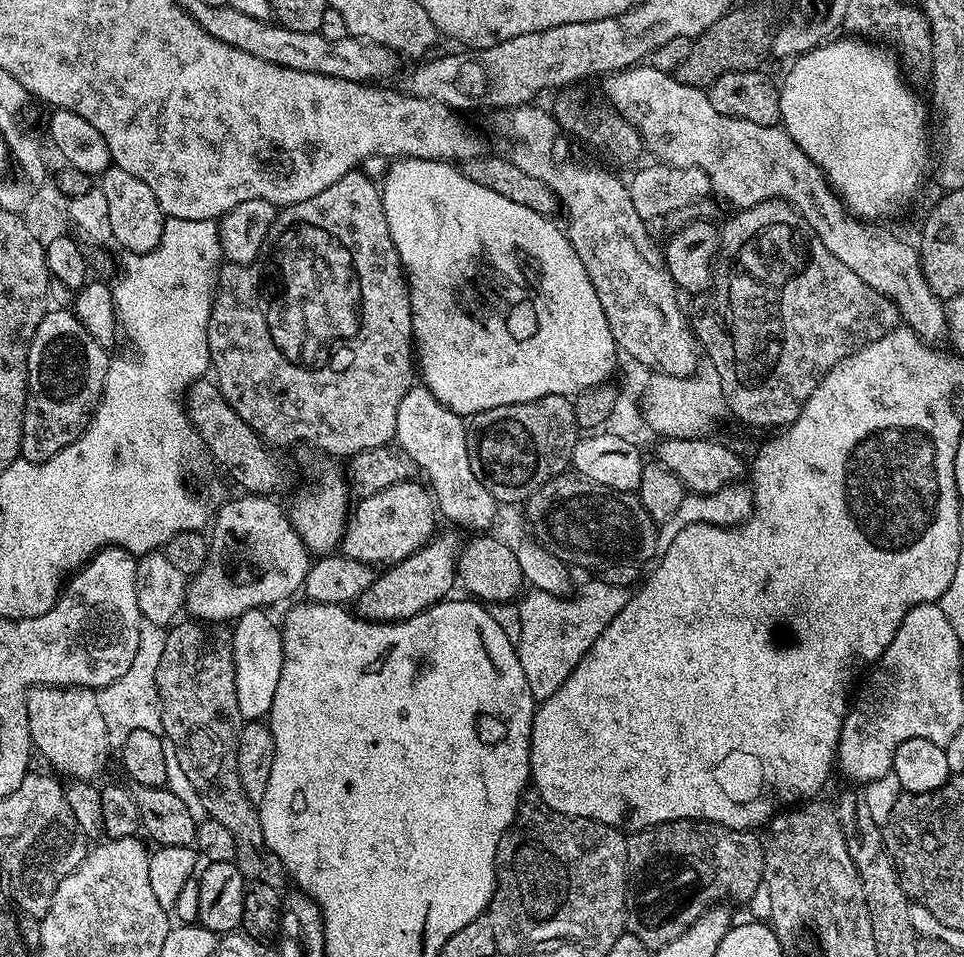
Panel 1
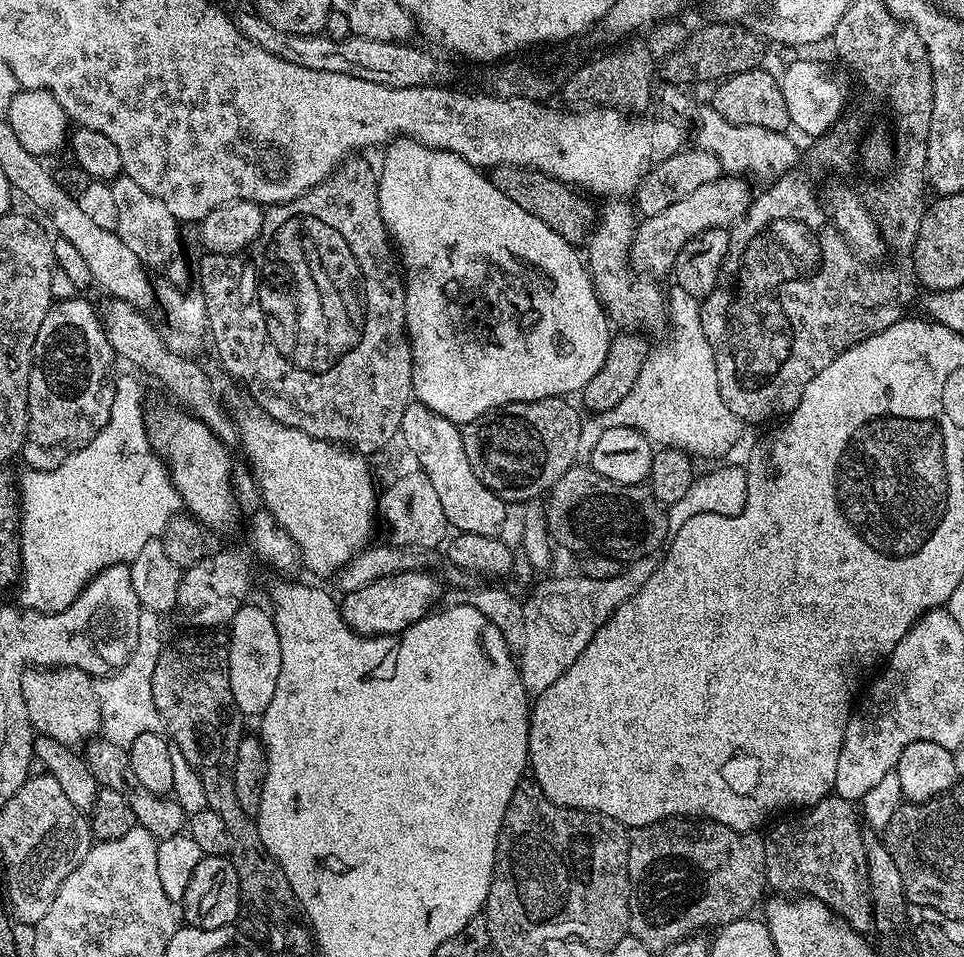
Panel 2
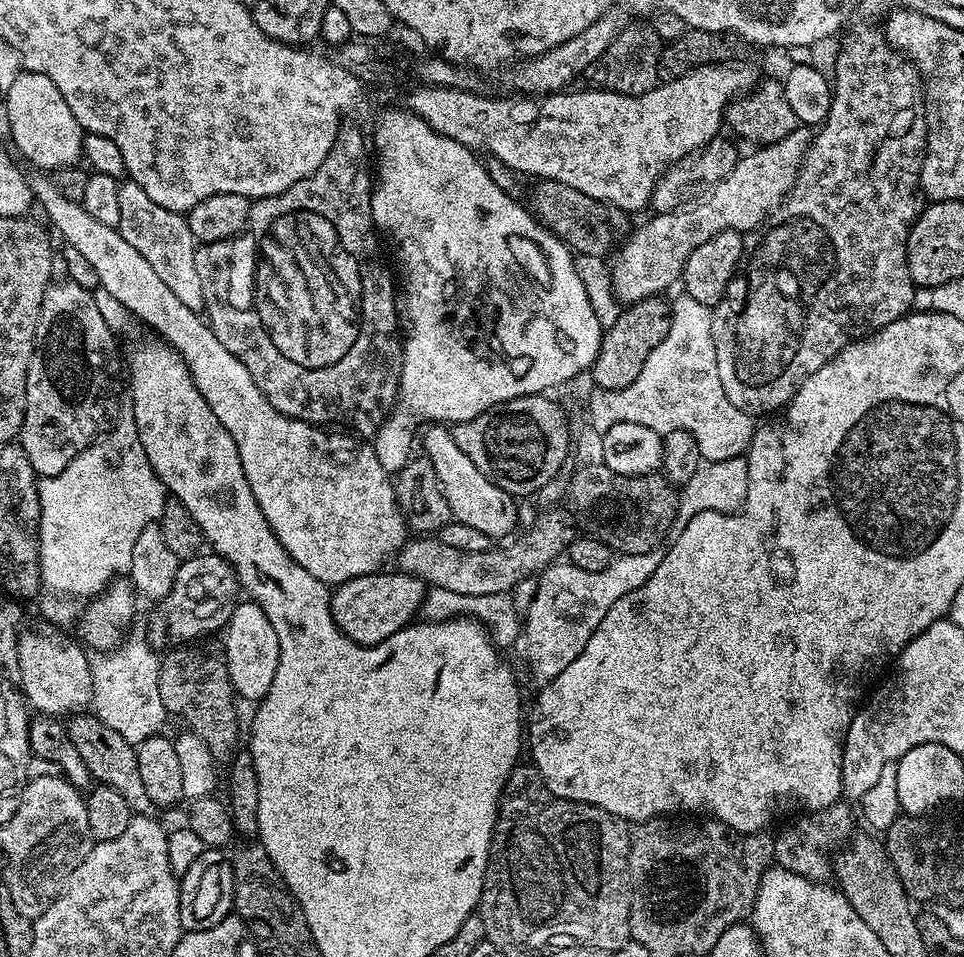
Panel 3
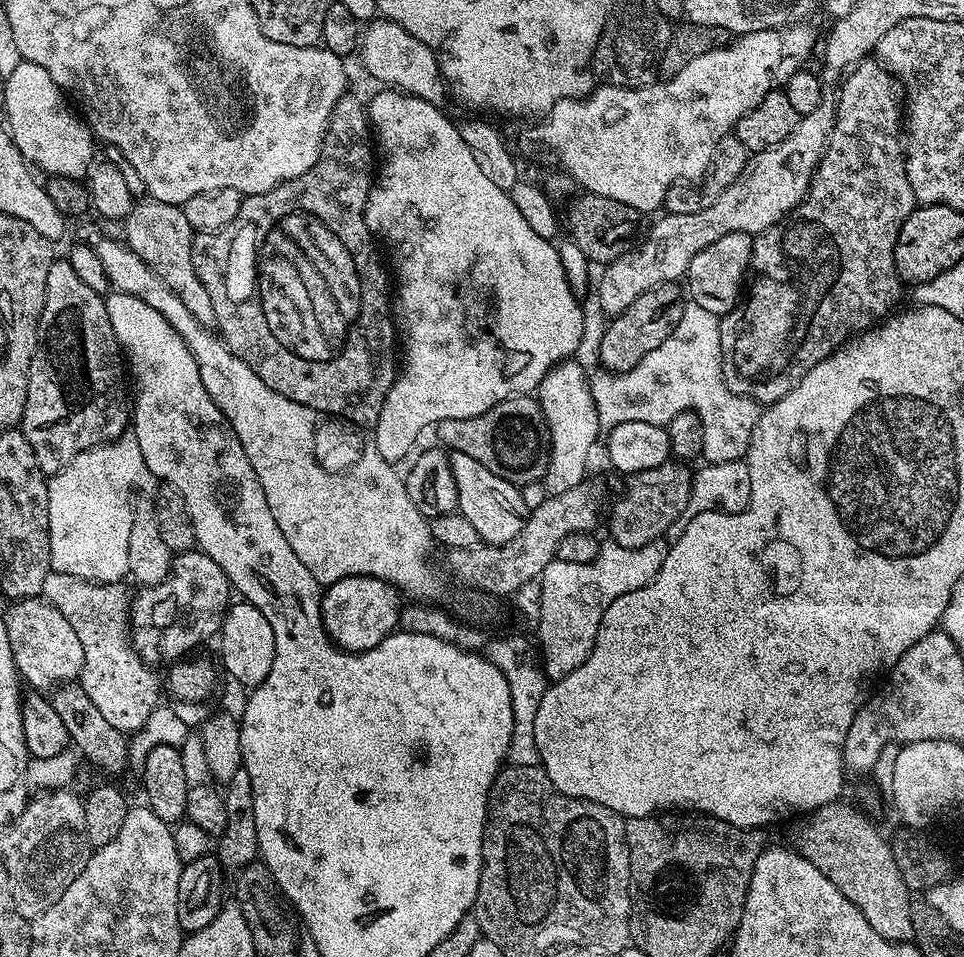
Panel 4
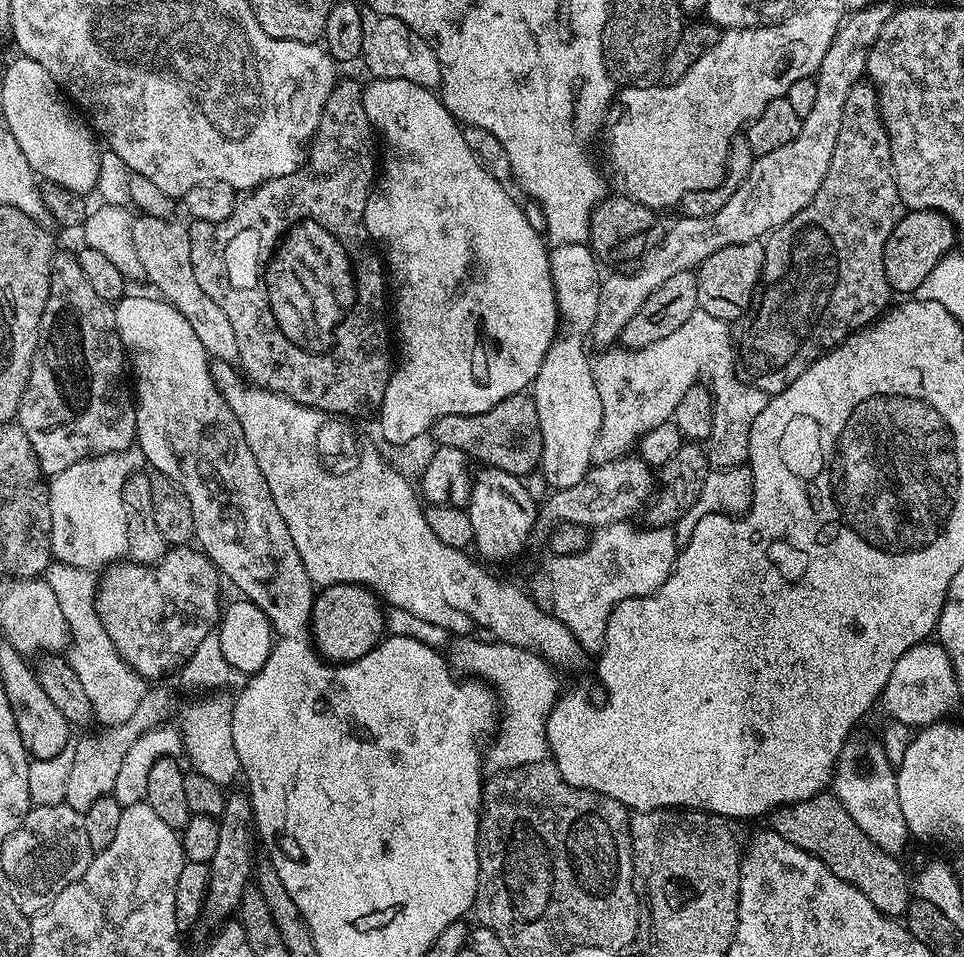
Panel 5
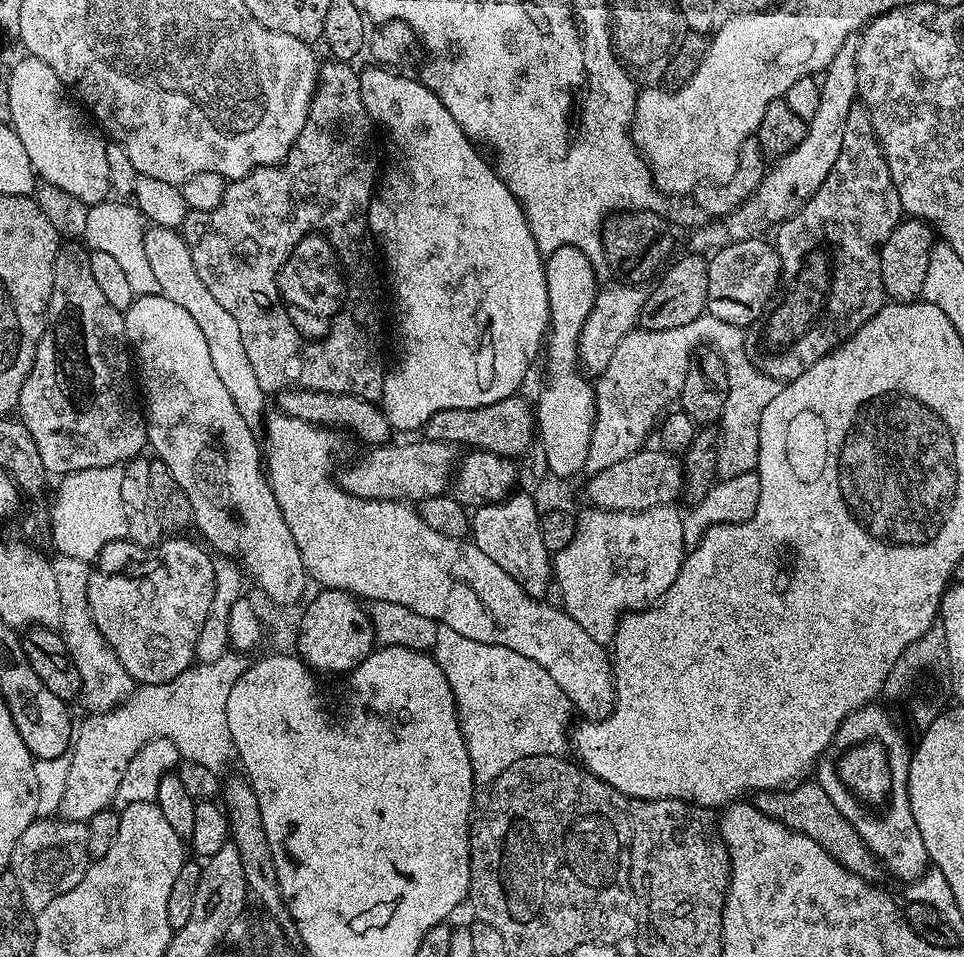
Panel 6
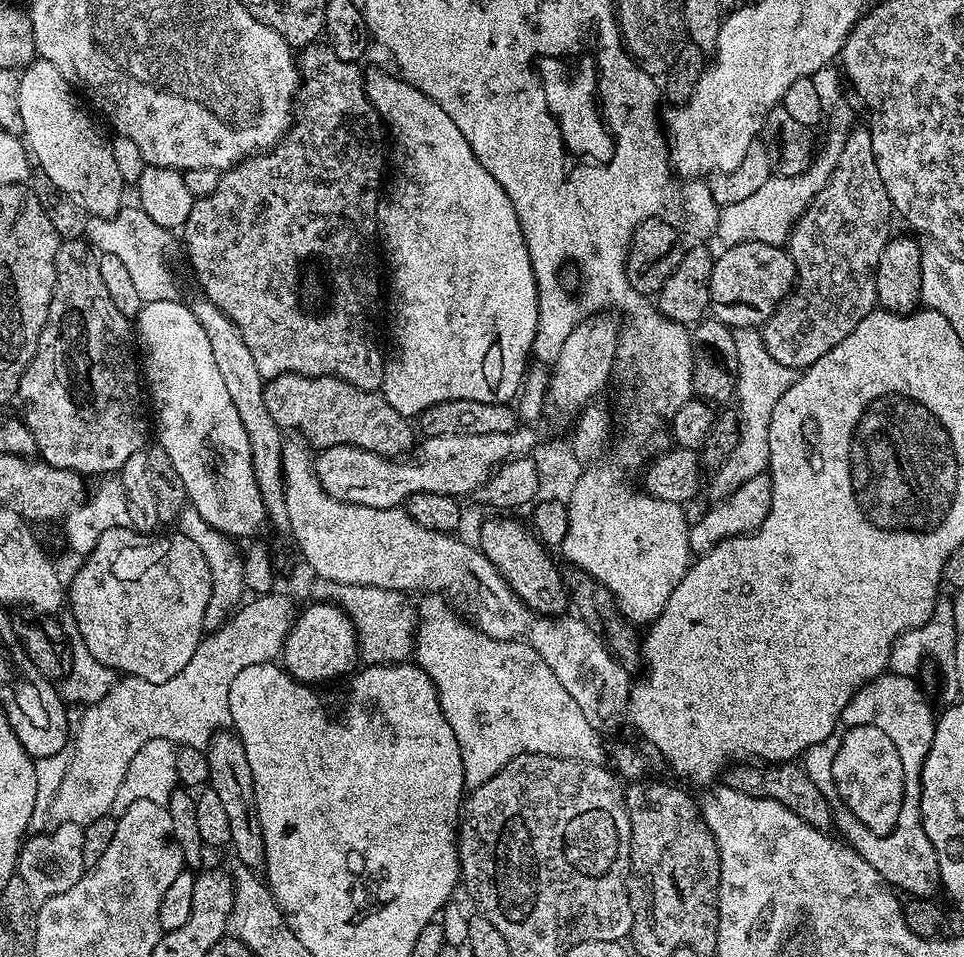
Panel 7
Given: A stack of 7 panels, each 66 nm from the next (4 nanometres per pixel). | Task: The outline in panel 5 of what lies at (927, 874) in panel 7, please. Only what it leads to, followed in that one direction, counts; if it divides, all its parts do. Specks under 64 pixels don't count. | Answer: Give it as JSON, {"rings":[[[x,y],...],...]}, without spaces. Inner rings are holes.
{"rings":[[[881,761],[880,769],[866,772],[860,766],[842,766],[832,774],[830,791],[837,796],[850,818],[862,826],[862,831],[882,850],[893,854],[900,851],[910,841],[910,833],[906,818],[902,818],[902,806],[898,806],[898,786],[896,785],[896,768],[889,761]],[[856,798],[856,800],[852,800]]]}

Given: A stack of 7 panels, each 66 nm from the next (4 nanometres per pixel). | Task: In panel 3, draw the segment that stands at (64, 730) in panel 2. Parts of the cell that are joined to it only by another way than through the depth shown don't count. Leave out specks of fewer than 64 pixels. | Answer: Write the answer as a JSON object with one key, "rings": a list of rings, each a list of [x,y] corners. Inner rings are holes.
{"rings":[[[44,627],[48,628],[40,628],[37,632],[21,631],[16,641],[16,657],[20,671],[18,683],[21,692],[24,693],[27,707],[33,713],[49,718],[67,718],[73,714],[83,713],[92,703],[92,661],[89,653],[84,653],[85,649],[79,643],[76,645],[70,640],[64,641],[52,629],[55,627]]]}

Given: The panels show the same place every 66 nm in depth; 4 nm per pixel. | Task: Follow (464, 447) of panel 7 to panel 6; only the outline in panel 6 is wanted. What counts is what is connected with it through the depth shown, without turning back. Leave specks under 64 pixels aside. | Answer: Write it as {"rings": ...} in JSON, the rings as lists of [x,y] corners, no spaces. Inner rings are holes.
{"rings":[[[419,438],[413,444],[400,444],[397,448],[372,446],[361,460],[349,468],[339,469],[338,483],[343,492],[363,500],[404,500],[419,502],[427,496],[439,496],[449,491],[458,464],[457,449],[438,440]]]}

